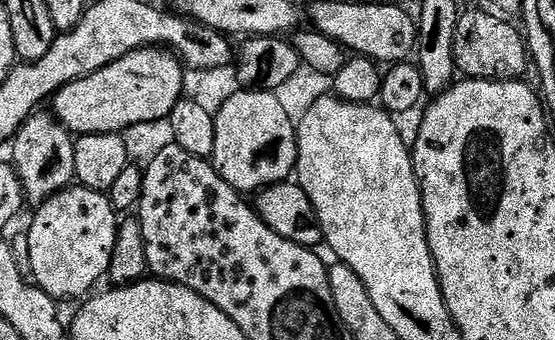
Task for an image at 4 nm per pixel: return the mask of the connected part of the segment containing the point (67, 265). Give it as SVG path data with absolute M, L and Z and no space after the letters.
M69 187L63 189L62 192L56 193L50 198L45 205L39 206L35 210L36 213L32 217L32 226L29 227L28 233L26 232L26 260L30 263L32 272L30 274L31 280L40 286L43 293L49 293L51 297L58 303L65 303L64 301L72 301L75 297L84 299L93 292L92 289L101 280L102 282L107 278L108 268L110 267L110 255L114 255L114 239L116 238L116 226L118 224L118 214L112 208L112 202L108 199L107 193L99 193L97 189L86 189L83 187Z

